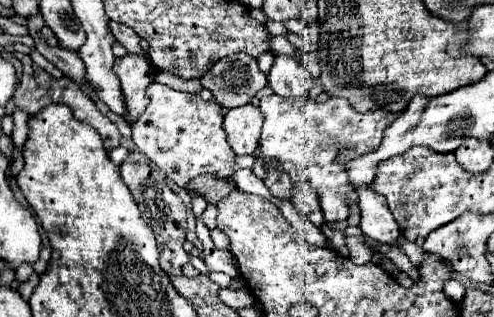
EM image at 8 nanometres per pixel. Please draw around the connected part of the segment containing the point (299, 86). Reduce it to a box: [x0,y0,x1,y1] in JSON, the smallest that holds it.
[269,55,313,99]

